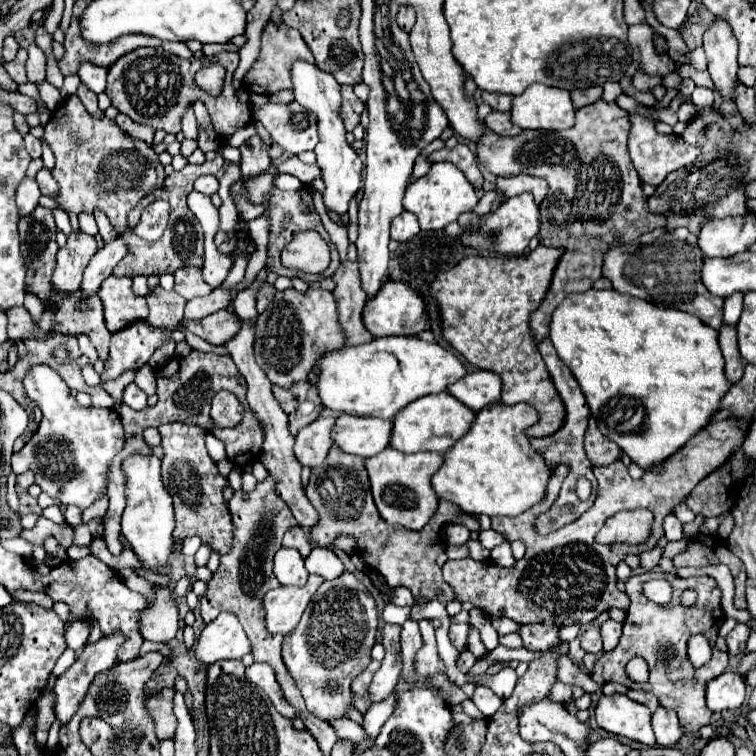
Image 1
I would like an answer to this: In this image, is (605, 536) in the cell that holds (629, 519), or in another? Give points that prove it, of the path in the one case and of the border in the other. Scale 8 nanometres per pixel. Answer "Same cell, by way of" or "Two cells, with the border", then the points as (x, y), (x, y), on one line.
Same cell, by way of (616, 525)

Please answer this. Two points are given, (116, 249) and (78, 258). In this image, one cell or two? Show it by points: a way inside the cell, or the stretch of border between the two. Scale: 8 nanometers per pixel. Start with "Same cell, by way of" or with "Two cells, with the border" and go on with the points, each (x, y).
Two cells, with the border (79, 291), (84, 270), (90, 263), (90, 258), (95, 254), (95, 249), (97, 248)

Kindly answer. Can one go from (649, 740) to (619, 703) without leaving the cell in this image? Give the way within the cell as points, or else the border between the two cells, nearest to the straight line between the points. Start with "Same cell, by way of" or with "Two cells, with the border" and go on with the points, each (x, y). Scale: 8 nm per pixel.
Same cell, by way of (639, 735)

